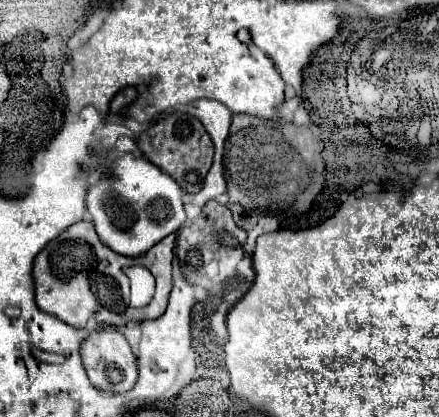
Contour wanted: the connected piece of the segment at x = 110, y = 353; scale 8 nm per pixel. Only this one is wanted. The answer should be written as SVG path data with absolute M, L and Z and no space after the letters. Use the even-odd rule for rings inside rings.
M97 329L81 345L81 357L89 381L101 391L125 393L137 383L137 357L133 355L127 339L117 329Z

